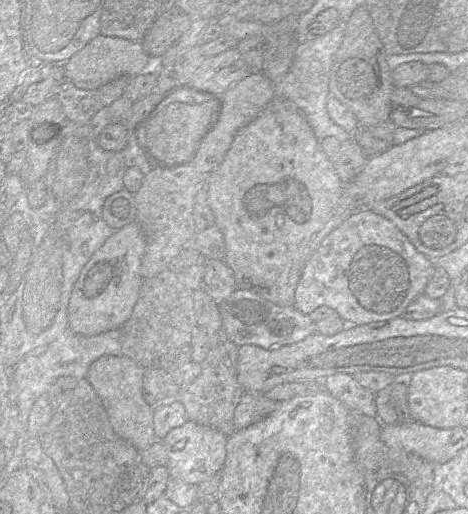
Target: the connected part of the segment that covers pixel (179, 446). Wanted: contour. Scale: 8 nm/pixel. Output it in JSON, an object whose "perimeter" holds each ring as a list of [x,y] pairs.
{"perimeter":[[[188,420],[183,425],[168,432],[163,440],[167,450],[167,464],[171,479],[180,479],[186,483],[198,485],[219,475],[226,459],[225,434],[213,427]]]}

